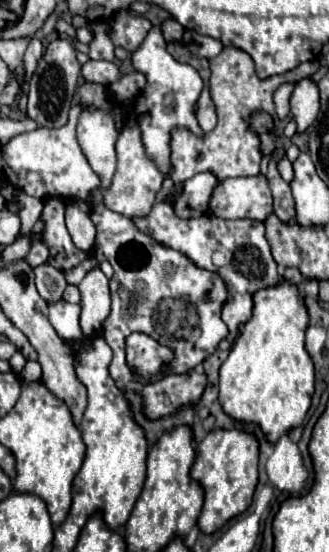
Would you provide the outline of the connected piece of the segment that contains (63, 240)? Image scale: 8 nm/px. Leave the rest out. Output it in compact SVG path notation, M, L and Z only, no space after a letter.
M47 196L41 212L43 220L43 244L49 248L49 260L47 264L55 266L57 270L71 270L79 266L85 258L89 258L87 252L79 252L75 248L67 226L65 226L65 200L59 196Z

